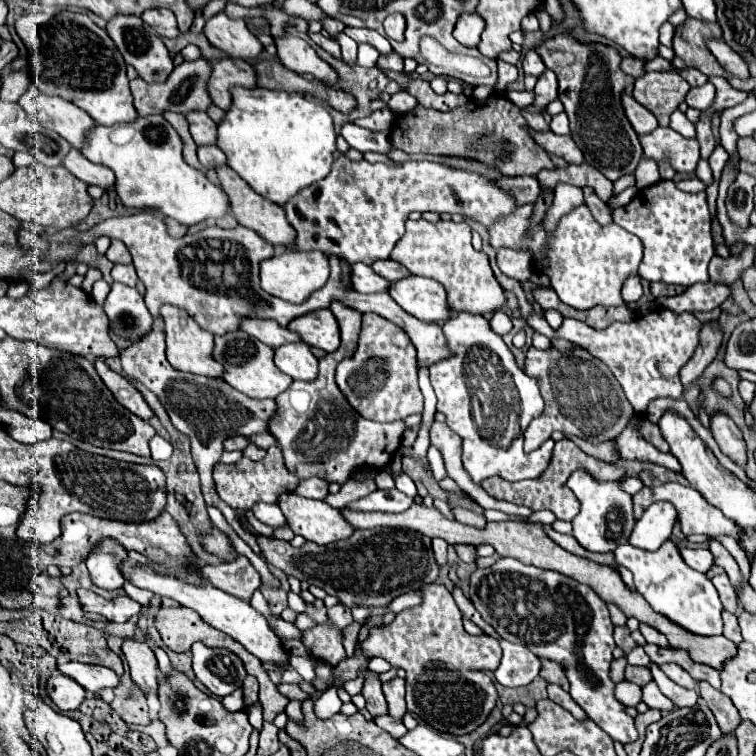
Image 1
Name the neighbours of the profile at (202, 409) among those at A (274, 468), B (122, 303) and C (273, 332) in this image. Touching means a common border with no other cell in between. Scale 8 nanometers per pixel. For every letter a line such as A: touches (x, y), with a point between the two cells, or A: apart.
A: touches (217, 491)
B: touches (143, 335)
C: apart

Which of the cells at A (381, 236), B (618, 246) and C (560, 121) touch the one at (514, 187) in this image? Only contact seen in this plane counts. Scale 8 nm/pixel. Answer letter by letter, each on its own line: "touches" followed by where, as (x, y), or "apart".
A: touches (506, 190)
B: touches (525, 203)
C: apart

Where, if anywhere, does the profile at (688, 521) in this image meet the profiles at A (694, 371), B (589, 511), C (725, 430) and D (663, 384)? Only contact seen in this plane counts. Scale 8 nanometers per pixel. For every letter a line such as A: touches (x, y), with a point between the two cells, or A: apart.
A: apart
B: touches (632, 508)
C: apart
D: apart

